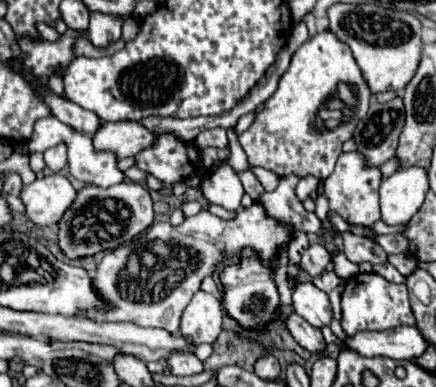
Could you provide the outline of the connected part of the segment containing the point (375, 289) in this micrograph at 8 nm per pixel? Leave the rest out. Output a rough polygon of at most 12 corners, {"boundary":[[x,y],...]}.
{"boundary":[[373,272],[347,280],[347,336],[415,326],[405,284]]}

